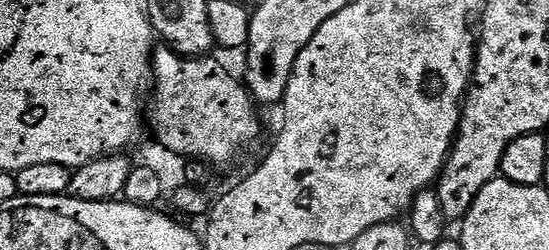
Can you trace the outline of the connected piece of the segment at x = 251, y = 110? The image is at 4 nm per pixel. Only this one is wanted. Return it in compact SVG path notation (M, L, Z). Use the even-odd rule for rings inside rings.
M168 48L154 49L152 102L153 130L157 133L158 144L173 154L182 154L185 160L200 160L213 168L233 166L236 162L243 161L256 148L257 141L261 138L258 107L248 89L238 75L236 78L223 63L216 62L213 56L187 58Z

